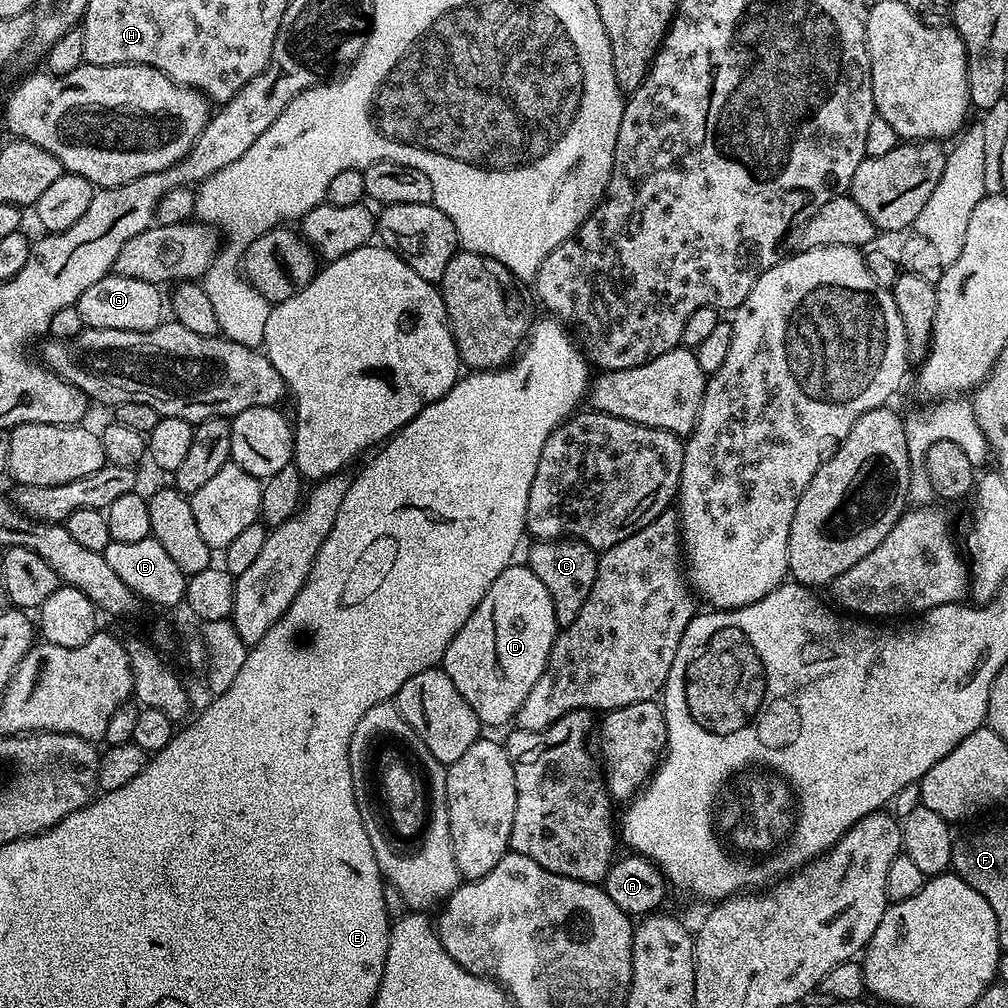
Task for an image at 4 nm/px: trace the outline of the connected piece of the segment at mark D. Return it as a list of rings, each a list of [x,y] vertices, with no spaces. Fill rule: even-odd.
[[[513,562],[506,570],[502,570],[502,574],[498,574],[498,578],[494,578],[490,590],[486,590],[486,598],[474,606],[462,630],[454,634],[450,646],[446,646],[442,667],[450,682],[458,686],[458,694],[470,702],[470,710],[474,710],[481,725],[504,724],[507,720],[509,723],[515,721],[516,715],[520,713],[522,702],[526,702],[526,694],[534,690],[534,682],[542,678],[557,635],[558,625],[554,602],[550,602],[550,590],[542,586],[534,570],[523,563]]]

